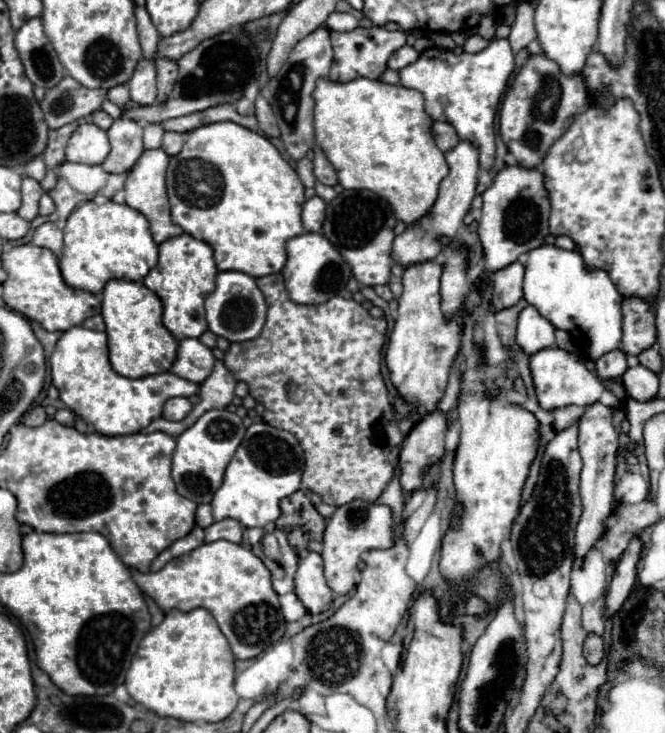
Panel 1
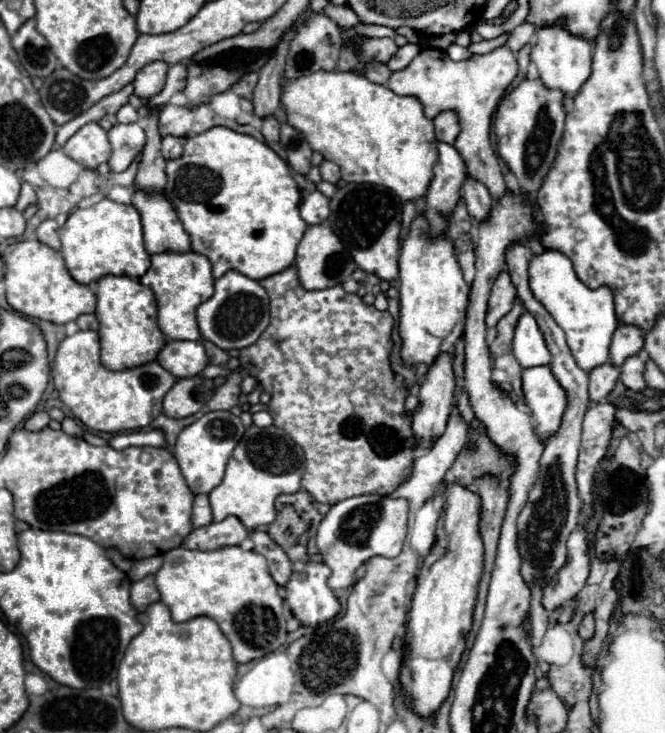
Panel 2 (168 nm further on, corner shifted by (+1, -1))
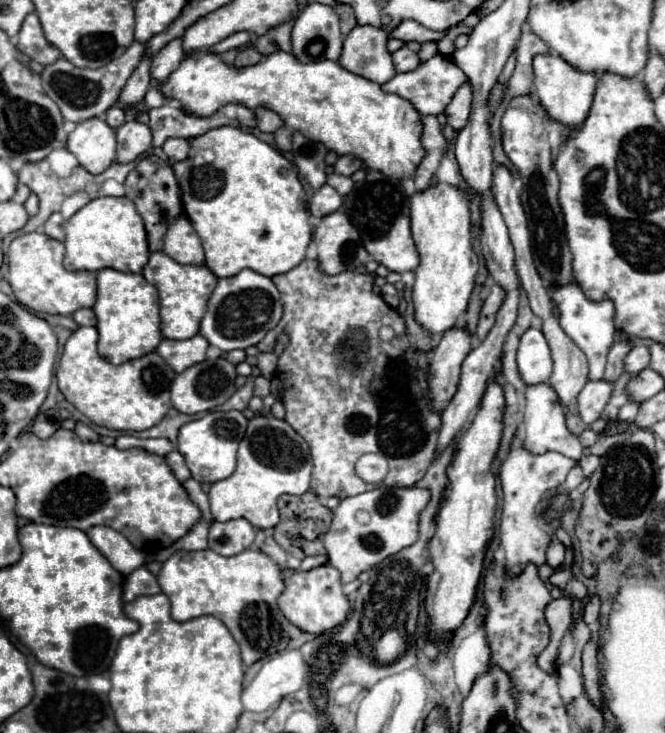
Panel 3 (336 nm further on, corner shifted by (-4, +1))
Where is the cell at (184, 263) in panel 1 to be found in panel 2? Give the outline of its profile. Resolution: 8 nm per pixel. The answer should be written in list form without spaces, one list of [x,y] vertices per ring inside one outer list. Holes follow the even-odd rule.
[[[196,252],[152,254],[152,266],[140,278],[140,282],[144,286],[150,286],[158,300],[158,326],[168,340],[200,338],[200,330],[196,328],[196,308],[214,292],[212,266],[206,256],[200,256]]]

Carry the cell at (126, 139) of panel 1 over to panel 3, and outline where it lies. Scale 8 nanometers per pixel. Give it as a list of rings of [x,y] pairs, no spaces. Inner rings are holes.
[[[137,120],[117,128],[117,162],[127,164],[137,160],[151,146],[151,130]]]

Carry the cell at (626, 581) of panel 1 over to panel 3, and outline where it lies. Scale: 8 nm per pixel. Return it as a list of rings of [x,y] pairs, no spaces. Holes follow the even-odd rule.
[[[593,632],[589,642],[583,648],[583,678],[585,678],[585,690],[593,704],[601,708],[601,694],[599,694],[599,668],[597,668],[597,642],[599,632]]]

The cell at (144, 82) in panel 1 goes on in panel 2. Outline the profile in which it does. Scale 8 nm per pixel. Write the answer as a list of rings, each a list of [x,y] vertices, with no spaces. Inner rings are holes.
[[[162,60],[150,62],[146,64],[134,78],[136,84],[136,96],[140,98],[152,98],[154,94],[158,94],[164,84],[166,84],[166,72],[168,72],[168,64]]]

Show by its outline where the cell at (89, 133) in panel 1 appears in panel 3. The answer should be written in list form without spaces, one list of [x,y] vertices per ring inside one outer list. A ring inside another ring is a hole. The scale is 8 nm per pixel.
[[[101,118],[79,122],[69,134],[67,150],[91,174],[101,174],[115,160],[115,130]]]

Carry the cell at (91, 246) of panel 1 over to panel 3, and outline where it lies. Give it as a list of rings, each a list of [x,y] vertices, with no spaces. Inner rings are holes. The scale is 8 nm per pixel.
[[[99,196],[87,202],[65,222],[65,268],[79,272],[99,272],[113,268],[119,272],[141,272],[149,262],[149,244],[145,224],[129,198]]]

